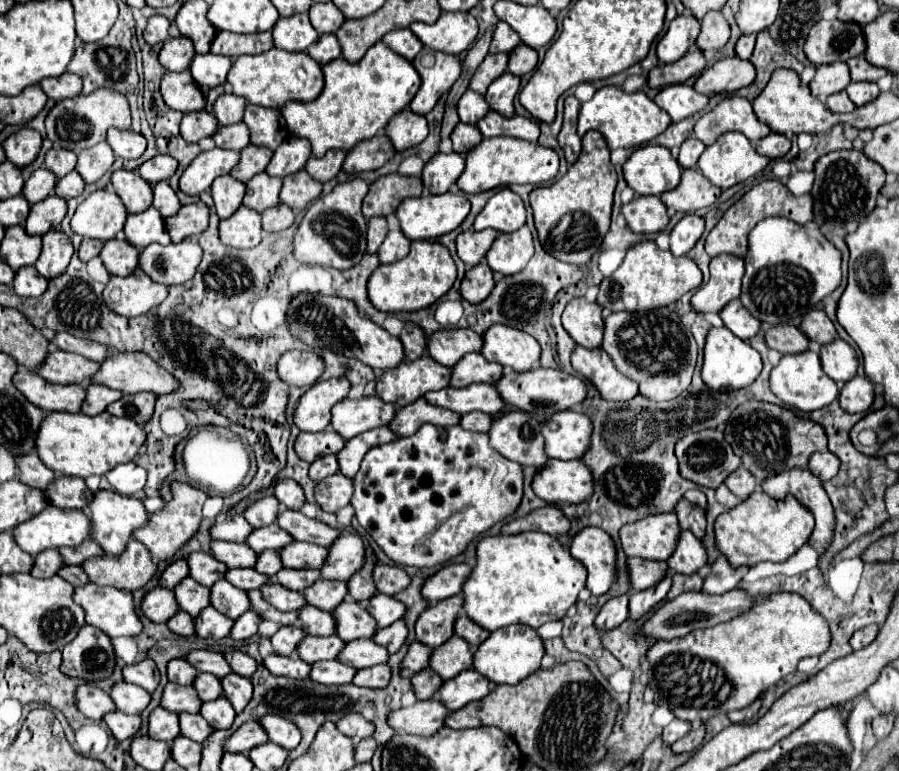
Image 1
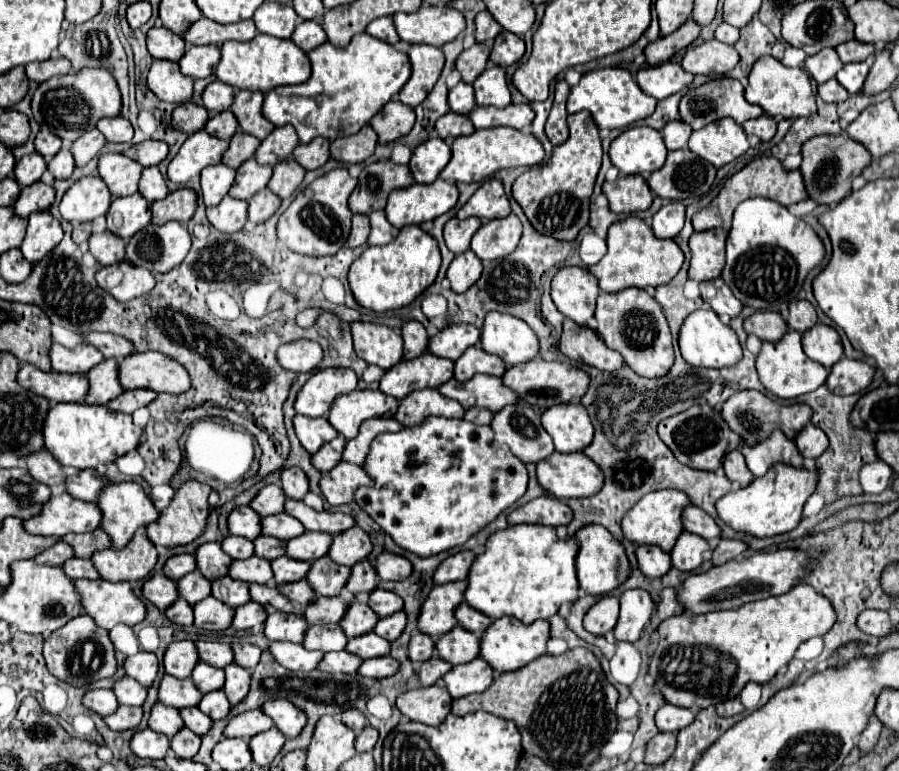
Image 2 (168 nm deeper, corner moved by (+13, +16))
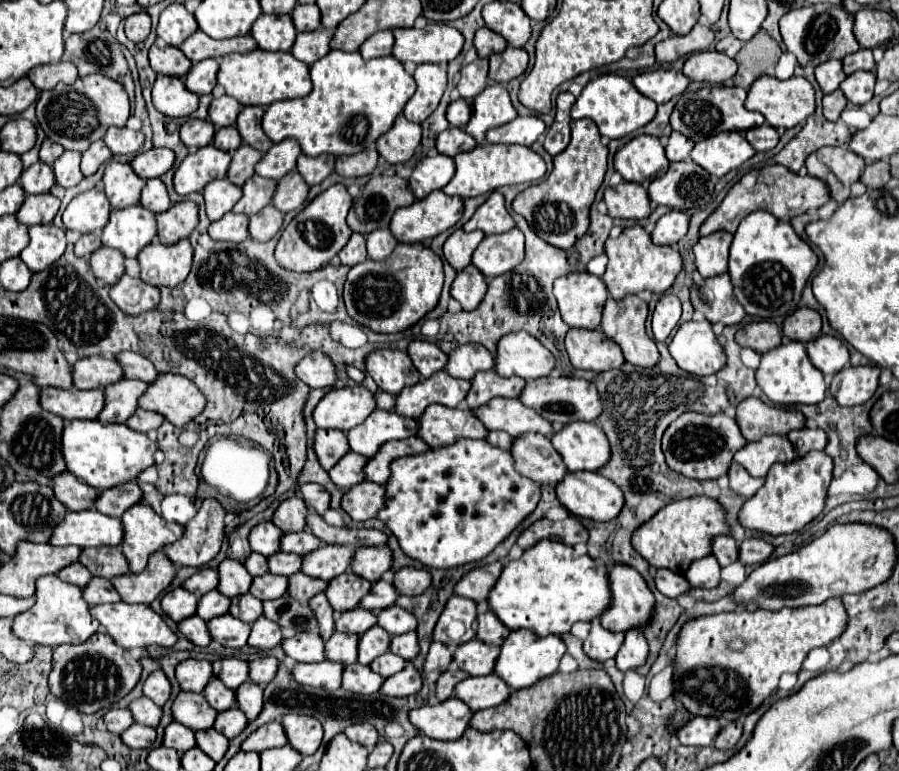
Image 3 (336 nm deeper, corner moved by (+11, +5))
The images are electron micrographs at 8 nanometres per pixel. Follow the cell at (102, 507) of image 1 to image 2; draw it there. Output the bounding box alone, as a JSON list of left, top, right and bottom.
[98,482,158,548]

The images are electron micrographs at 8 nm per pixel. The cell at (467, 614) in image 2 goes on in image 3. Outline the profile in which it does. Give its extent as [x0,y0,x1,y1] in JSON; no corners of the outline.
[478,609,510,645]

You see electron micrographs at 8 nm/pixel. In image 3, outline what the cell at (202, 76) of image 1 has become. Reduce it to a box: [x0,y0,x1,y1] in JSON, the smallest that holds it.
[184,59,218,95]

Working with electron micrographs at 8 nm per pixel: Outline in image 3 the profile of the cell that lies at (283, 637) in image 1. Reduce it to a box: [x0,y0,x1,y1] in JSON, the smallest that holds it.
[282,633,326,663]

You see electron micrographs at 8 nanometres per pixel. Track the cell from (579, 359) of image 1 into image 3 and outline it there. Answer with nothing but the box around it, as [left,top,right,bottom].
[566,329,624,373]

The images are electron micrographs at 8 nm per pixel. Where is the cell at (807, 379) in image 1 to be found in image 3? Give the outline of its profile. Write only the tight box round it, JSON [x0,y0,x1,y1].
[756,341,826,405]

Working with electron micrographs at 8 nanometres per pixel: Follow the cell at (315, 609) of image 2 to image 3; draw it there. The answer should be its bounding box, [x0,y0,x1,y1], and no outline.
[336,607,378,633]

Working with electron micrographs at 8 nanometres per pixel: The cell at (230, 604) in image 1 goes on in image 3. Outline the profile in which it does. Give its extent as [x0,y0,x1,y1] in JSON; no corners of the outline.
[230,595,262,623]

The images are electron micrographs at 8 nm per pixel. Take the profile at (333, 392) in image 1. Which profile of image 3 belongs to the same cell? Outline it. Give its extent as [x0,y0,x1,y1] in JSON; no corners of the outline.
[314,387,376,431]

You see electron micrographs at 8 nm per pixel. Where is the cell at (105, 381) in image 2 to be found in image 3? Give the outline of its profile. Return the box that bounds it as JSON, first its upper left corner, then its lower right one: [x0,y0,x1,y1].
[100,379,148,423]

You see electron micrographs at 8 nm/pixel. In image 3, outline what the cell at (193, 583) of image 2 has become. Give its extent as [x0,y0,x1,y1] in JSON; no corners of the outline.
[198,591,232,621]

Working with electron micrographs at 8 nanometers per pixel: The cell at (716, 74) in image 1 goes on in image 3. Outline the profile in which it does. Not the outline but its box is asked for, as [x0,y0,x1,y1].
[682,51,736,83]

